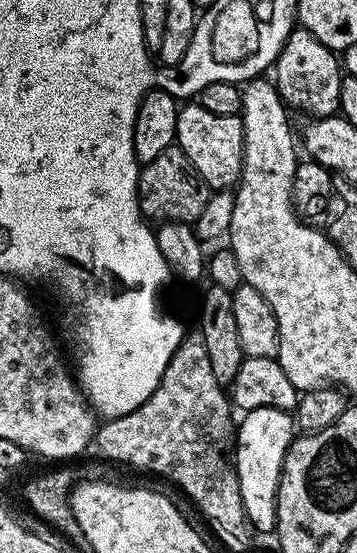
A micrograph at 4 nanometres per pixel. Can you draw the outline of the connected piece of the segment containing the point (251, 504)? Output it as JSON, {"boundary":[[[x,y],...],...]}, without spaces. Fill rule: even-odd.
{"boundary":[[[259,408],[253,412],[245,412],[242,419],[239,421],[234,441],[234,463],[238,474],[238,490],[242,494],[242,506],[248,515],[248,523],[257,533],[268,532],[268,534],[272,534],[276,531],[278,482],[280,481],[288,448],[294,439],[294,420],[289,413],[277,408]]]}

